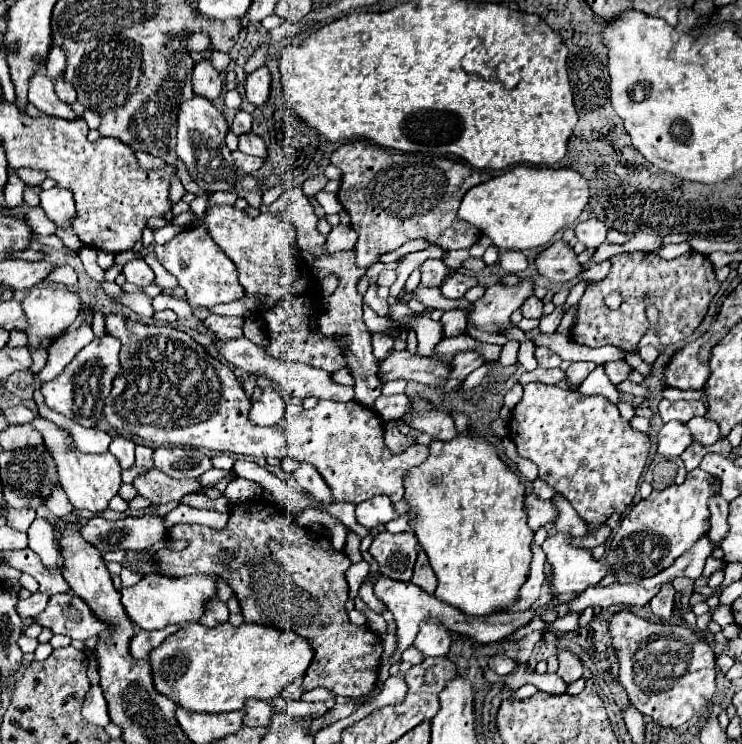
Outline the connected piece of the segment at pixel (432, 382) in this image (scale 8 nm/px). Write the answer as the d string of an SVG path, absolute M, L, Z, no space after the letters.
M390 350L384 360L378 362L378 380L380 384L386 384L390 380L416 380L426 386L436 386L440 378L444 378L448 372L448 362L442 362L436 356L422 358L416 354L410 354L408 350Z

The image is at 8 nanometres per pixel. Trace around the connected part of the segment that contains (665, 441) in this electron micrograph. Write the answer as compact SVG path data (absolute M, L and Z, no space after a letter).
M668 422L658 434L658 454L674 458L680 456L692 444L692 436L682 422Z

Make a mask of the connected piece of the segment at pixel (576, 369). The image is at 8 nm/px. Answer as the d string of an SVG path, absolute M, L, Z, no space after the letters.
M572 362L570 368L566 370L568 376L568 384L570 388L578 388L582 384L582 380L596 368L594 362Z

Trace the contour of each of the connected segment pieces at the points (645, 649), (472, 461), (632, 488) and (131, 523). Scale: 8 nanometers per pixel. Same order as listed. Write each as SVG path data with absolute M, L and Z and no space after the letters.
M618 612L610 618L610 634L620 660L620 682L634 708L648 720L664 728L680 728L716 694L716 654L688 626L656 624L630 612Z
M472 432L450 442L432 442L430 456L410 470L404 488L404 498L408 498L410 510L416 516L412 530L438 578L434 596L466 616L490 616L512 608L520 598L522 584L528 580L534 532L526 524L524 486L498 458L494 446Z
M526 384L524 386L524 398L516 404L516 408L512 410L512 424L516 428L516 432L512 432L512 440L514 444L518 446L518 456L522 458L528 458L532 460L536 466L538 466L538 476L550 484L554 490L558 490L560 494L564 494L568 498L568 502L574 506L574 510L578 512L578 516L586 522L588 526L588 534L592 534L594 530L598 530L612 514L624 514L626 508L632 504L636 492L638 492L638 480L640 480L640 474L642 474L642 468L646 464L646 458L648 458L648 450L650 450L650 440L648 440L648 434L644 432L638 432L634 430L618 412L618 408L606 398L606 396L584 396L578 391L572 391L570 389L562 389L560 386L548 386L548 384Z
M128 516L114 522L92 518L86 522L86 526L82 526L82 536L102 554L112 550L146 550L166 538L164 516Z

